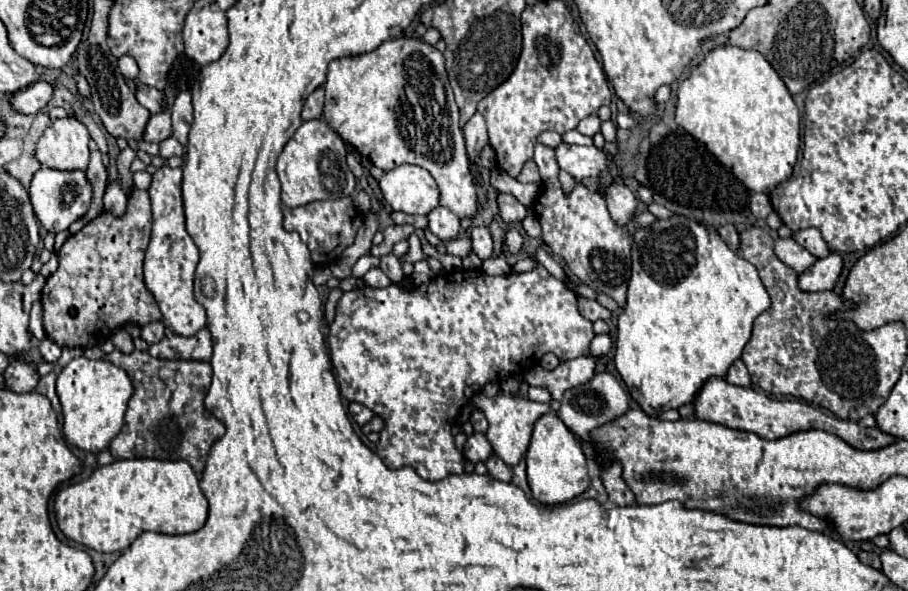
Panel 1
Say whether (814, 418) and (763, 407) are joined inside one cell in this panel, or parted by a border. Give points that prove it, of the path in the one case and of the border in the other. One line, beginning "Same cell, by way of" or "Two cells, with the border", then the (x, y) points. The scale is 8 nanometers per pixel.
Same cell, by way of (788, 413)

